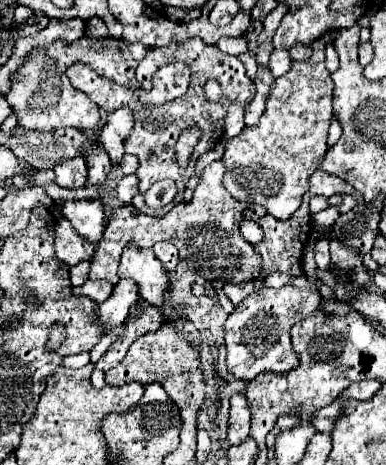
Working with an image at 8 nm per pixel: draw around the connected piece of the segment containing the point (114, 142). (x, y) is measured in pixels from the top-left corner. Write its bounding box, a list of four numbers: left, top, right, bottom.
[100,108,134,164]

